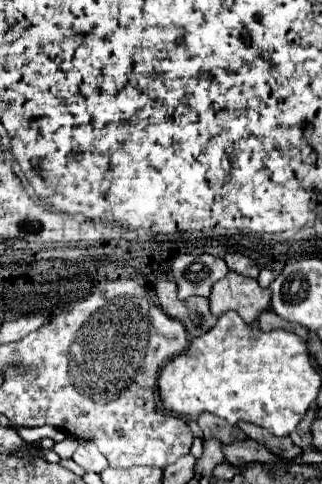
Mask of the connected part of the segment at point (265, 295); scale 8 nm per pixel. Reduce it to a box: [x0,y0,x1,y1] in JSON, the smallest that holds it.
[209,272,271,324]

